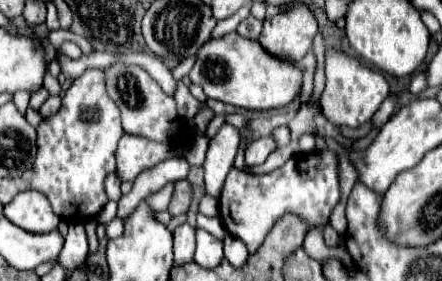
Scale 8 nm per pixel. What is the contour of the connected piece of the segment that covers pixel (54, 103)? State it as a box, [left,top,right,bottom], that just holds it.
[39,97,61,119]

